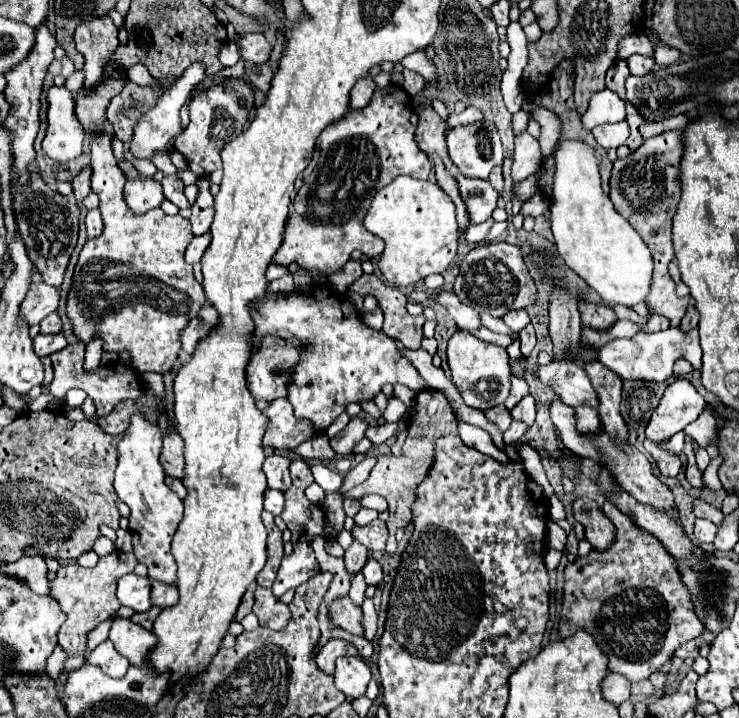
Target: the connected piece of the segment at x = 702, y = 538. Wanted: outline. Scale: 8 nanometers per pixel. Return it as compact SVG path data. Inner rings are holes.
M696 518L696 524L694 524L694 536L696 536L698 542L714 542L716 530L718 530L718 528L716 528L710 520Z

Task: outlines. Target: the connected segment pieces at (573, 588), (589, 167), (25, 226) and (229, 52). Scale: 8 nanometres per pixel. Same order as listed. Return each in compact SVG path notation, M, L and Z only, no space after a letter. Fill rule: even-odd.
M604 504L604 514L616 526L616 540L604 552L590 552L586 558L576 558L566 566L566 584L564 584L564 604L560 612L560 636L572 636L578 628L584 628L594 636L594 640L604 648L608 656L610 672L624 674L632 682L640 682L650 678L652 672L658 672L672 656L680 644L702 634L704 626L694 616L692 604L688 600L688 590L680 582L678 568L674 558L666 552L666 548L656 540L656 536L634 528L628 518L614 506Z
M562 140L554 148L554 184L550 198L550 224L556 240L560 258L590 286L594 288L604 304L624 304L634 306L642 302L650 290L652 276L652 256L648 246L642 242L640 234L620 216L600 186L600 170L596 164L596 154L590 144L580 140Z
M34 170L28 188L24 190L16 188L16 190L18 190L14 192L16 224L28 248L28 256L36 264L44 282L58 288L64 282L64 272L78 240L78 214L80 214L78 206L68 198L60 196L56 190L52 190Z
M227 42L220 50L218 58L224 68L233 67L240 59L240 49L235 42Z

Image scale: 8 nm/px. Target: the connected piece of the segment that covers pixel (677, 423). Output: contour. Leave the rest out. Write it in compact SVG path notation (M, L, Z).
M676 378L664 390L656 412L652 412L652 418L646 426L646 438L654 442L672 438L676 432L694 422L704 406L706 402L698 394L694 384L686 378Z

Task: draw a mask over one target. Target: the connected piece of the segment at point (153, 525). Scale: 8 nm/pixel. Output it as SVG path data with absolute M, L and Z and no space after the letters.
M134 414L126 436L118 444L118 468L114 490L122 502L130 508L130 534L138 562L148 566L148 576L164 584L176 584L176 562L170 552L170 542L178 526L178 514L182 512L182 500L164 484L164 468L160 464L162 430L150 424L142 414Z

